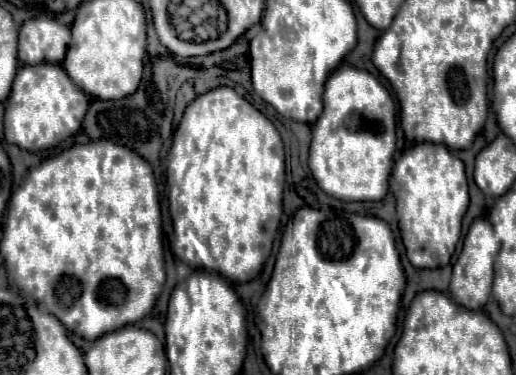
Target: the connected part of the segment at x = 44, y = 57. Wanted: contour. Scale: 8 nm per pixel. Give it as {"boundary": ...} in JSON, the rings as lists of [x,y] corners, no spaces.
{"boundary":[[[53,17],[29,19],[19,31],[19,61],[23,65],[37,65],[43,61],[61,63],[69,41],[69,27]]]}

